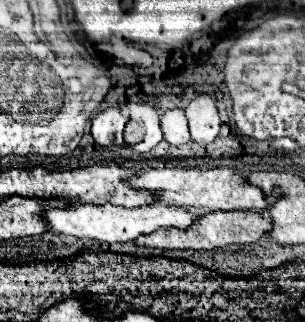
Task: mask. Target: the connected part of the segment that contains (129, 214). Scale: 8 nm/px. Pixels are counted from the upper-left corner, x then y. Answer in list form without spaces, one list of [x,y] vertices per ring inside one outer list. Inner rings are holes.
[[[79,204],[65,210],[49,210],[45,214],[45,222],[49,222],[51,232],[55,234],[67,234],[77,238],[95,238],[101,242],[135,242],[139,236],[153,234],[161,228],[189,228],[197,218],[201,218],[203,212],[191,210],[191,208],[179,208],[179,206],[145,206],[145,208],[123,208],[123,206],[93,206],[93,204]]]

